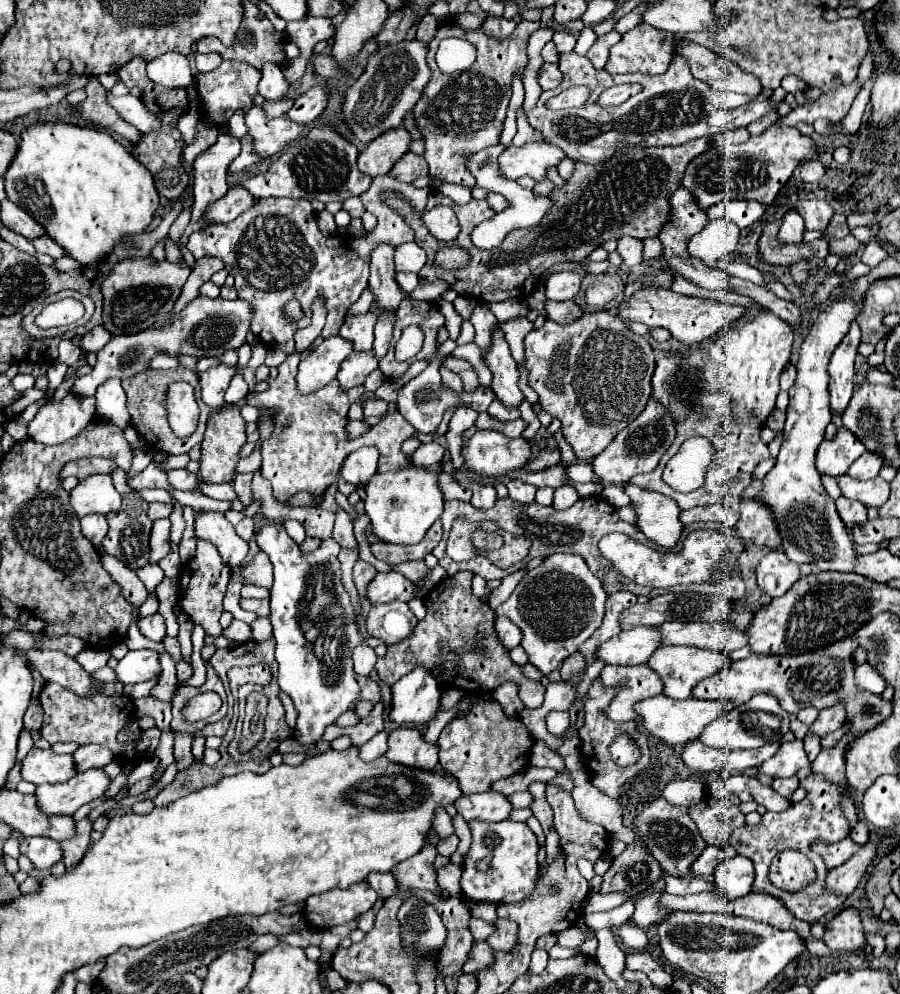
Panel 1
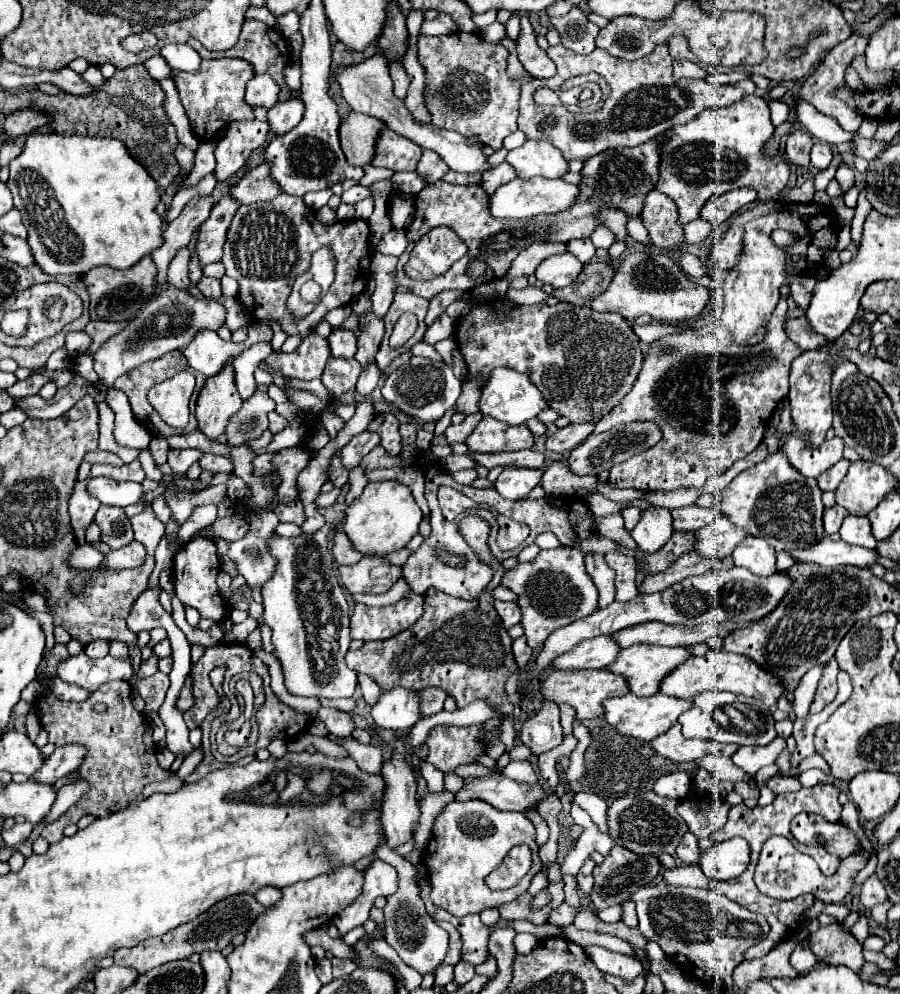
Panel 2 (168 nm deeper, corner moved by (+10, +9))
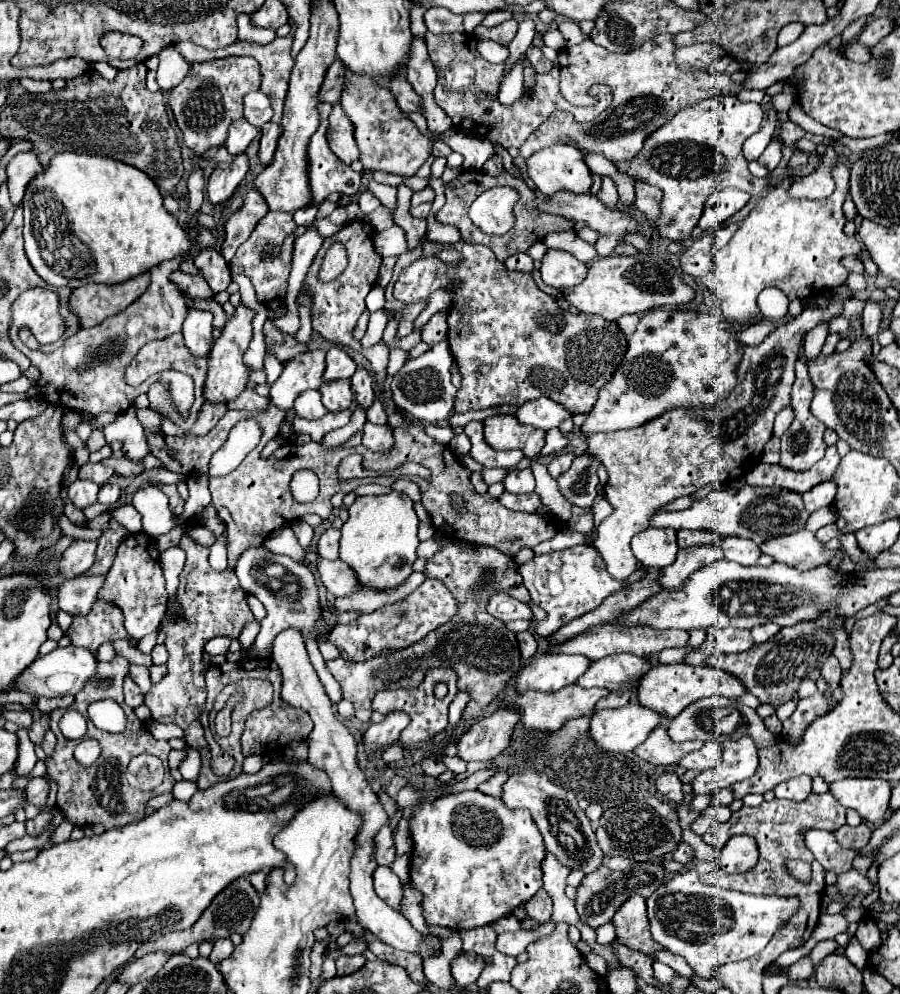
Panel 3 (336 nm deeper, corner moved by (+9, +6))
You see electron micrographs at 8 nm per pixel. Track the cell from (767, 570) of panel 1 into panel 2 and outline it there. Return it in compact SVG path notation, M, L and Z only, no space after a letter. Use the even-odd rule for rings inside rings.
M746 537L746 541L734 549L732 561L736 567L744 567L758 577L770 577L778 573L776 551L770 549L770 545L760 537Z

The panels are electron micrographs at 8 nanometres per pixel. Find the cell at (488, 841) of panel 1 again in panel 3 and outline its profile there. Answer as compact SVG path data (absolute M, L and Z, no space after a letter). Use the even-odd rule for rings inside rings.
M465 790L459 794L441 796L433 802L425 802L413 810L409 834L415 842L409 876L413 888L423 894L421 908L425 922L431 926L471 930L493 924L533 898L535 892L543 886L543 836L539 836L539 828L535 828L535 822L527 810L511 810L503 804L501 798L487 796L479 790Z

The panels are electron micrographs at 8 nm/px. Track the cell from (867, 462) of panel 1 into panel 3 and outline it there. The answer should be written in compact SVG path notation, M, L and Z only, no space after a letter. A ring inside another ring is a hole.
M831 482L817 484L815 488L811 488L811 492L805 492L801 498L803 498L807 512L815 512L819 508L831 506L831 502L835 498L835 484L831 484Z

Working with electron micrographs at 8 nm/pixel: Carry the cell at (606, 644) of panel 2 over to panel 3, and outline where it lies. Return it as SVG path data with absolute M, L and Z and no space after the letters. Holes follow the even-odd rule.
M539 654L525 664L525 668L515 678L513 688L517 694L529 692L529 690L557 692L559 688L573 684L587 670L587 664L589 660L583 660L583 656Z

